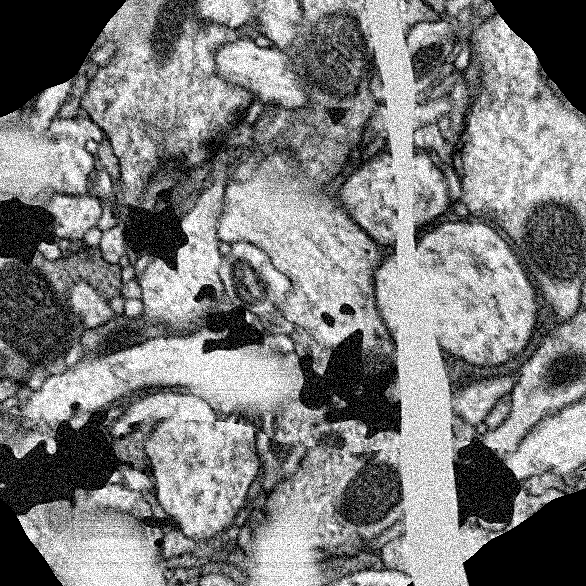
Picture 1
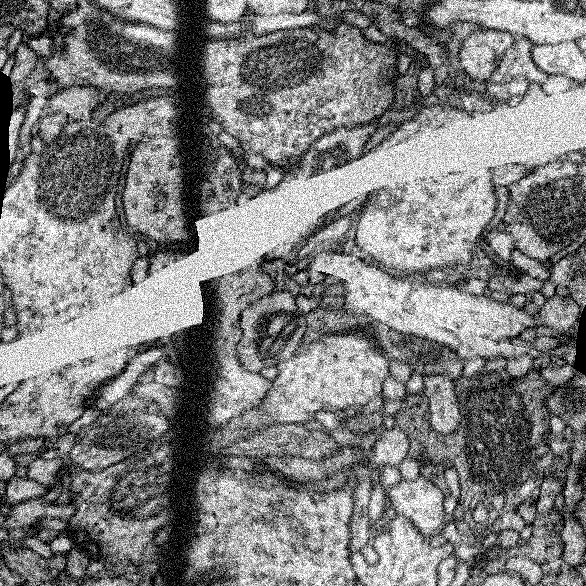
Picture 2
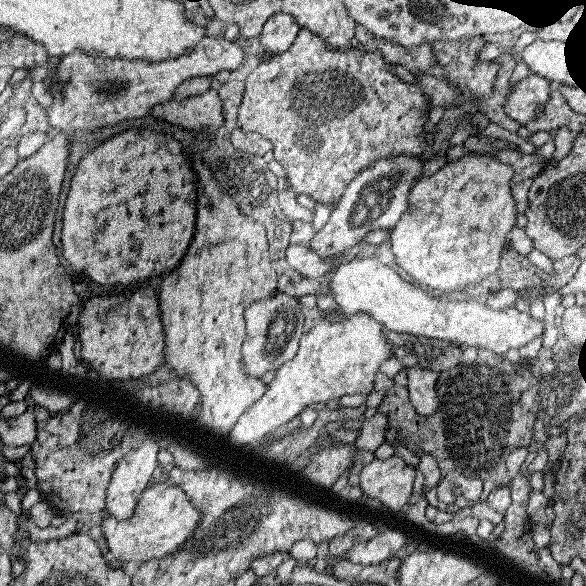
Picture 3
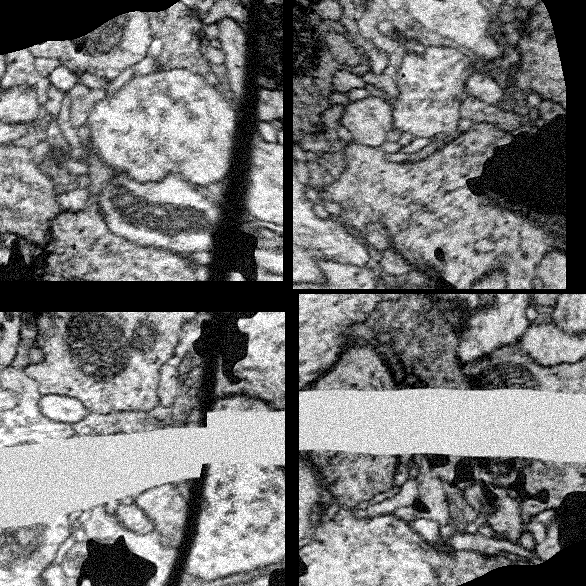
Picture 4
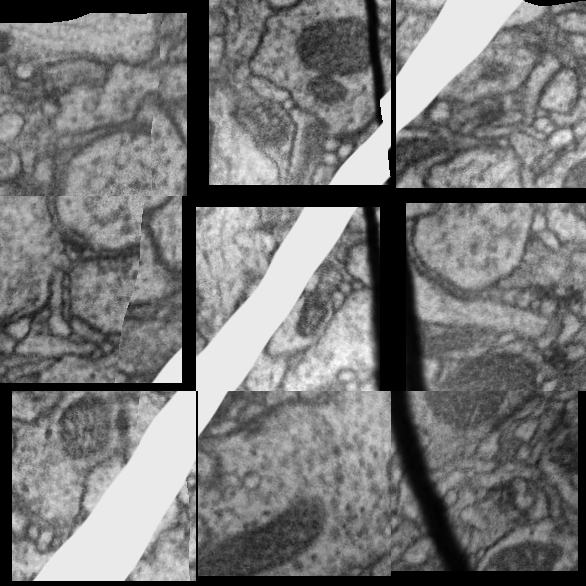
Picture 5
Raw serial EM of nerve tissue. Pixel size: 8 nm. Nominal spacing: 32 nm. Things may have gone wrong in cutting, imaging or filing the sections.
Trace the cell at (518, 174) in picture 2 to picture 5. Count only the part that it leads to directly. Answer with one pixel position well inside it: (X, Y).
(527, 150)

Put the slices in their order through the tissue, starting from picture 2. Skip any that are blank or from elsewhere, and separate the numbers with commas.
2, 1, 3, 4, 5

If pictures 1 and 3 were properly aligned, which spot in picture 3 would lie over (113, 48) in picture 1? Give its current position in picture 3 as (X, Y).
(294, 548)

